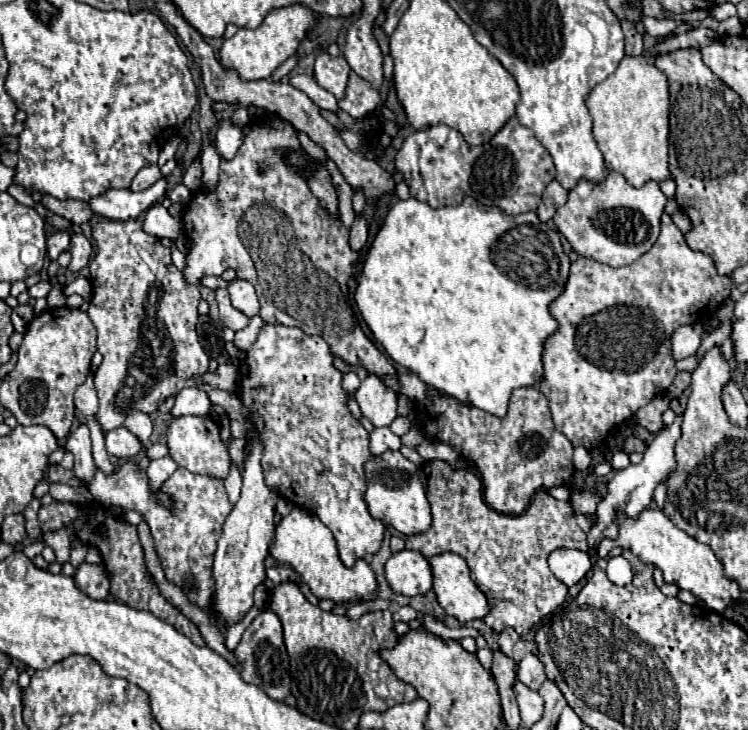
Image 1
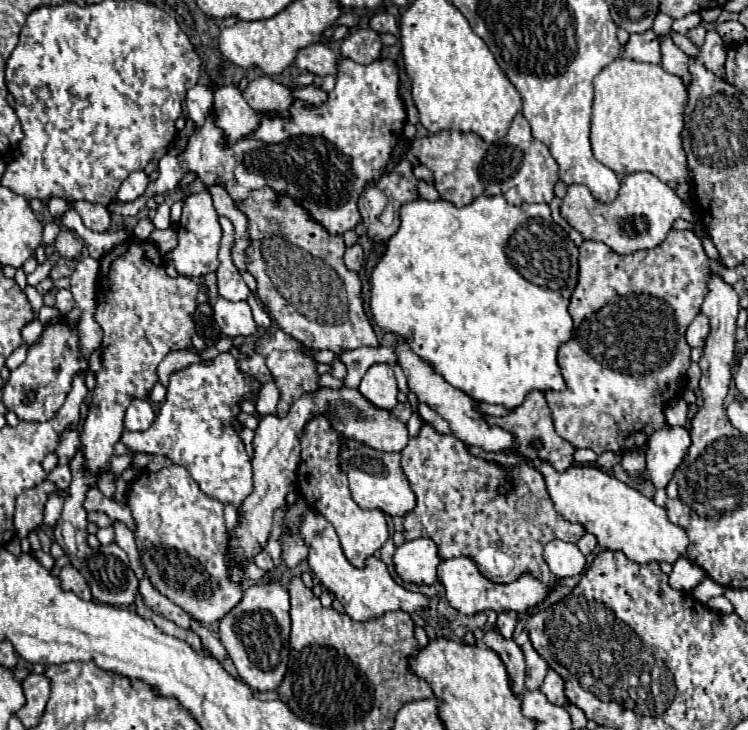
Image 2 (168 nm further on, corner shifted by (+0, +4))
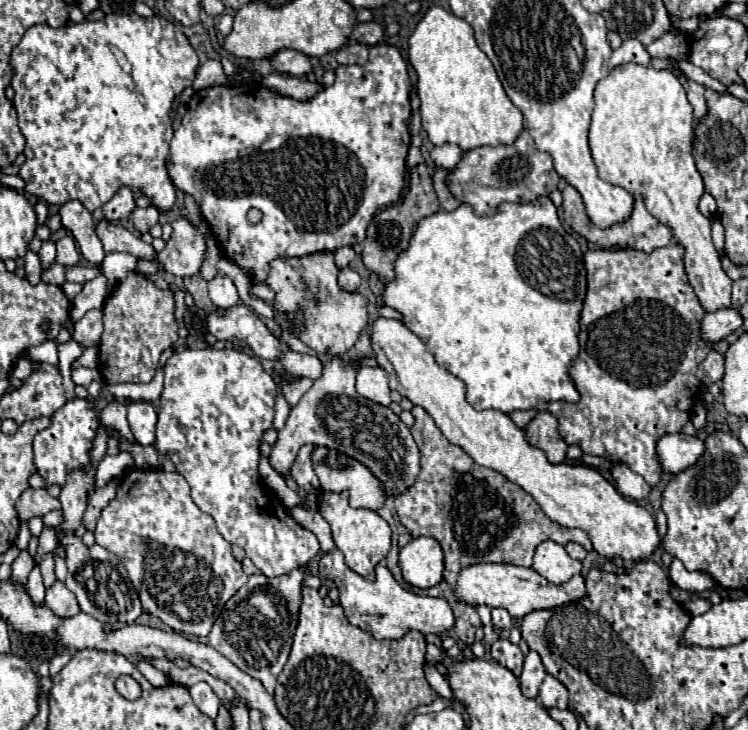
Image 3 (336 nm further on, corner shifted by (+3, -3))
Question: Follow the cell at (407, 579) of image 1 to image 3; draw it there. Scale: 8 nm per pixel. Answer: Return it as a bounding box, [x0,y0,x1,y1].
[398,537,444,589]

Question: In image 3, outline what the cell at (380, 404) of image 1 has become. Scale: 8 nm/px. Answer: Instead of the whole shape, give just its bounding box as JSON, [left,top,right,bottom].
[356,367,390,405]

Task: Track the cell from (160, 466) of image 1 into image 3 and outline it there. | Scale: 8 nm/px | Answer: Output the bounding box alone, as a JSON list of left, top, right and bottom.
[96,453,134,487]

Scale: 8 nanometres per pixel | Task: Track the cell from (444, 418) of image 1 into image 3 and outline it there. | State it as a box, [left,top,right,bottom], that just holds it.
[524,411,568,465]

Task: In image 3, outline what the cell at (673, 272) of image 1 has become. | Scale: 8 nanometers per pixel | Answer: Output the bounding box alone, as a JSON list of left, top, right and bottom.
[546,243,712,487]

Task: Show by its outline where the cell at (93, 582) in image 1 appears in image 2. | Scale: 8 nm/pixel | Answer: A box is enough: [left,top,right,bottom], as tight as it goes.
[59,564,91,602]

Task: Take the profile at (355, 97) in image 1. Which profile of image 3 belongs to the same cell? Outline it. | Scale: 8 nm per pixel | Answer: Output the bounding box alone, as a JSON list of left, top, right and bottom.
[168,43,410,283]

